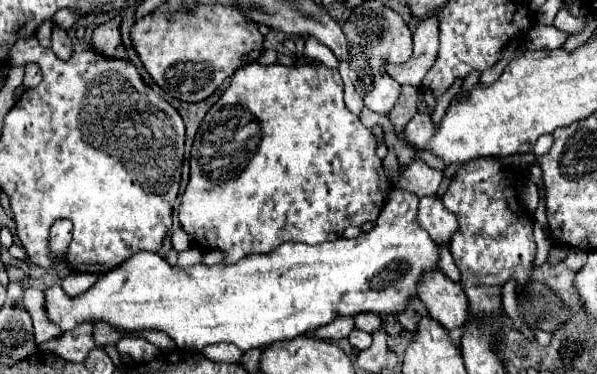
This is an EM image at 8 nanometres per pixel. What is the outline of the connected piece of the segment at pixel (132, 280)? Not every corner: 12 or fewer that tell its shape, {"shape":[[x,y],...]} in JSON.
{"shape":[[393,188],[371,232],[237,264],[137,252],[63,332],[165,330],[243,352],[339,316],[399,314],[439,246]]}

